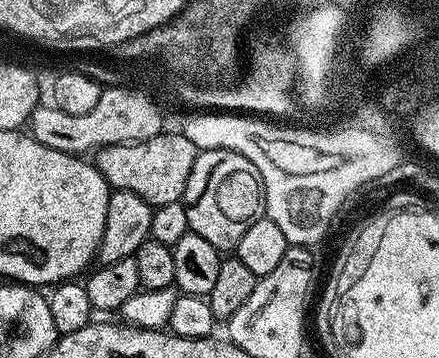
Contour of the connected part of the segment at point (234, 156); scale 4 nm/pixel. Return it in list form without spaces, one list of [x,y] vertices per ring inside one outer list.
[[[222,149],[197,151],[190,178],[186,178],[182,203],[186,210],[188,231],[198,234],[198,238],[206,238],[206,242],[210,242],[210,246],[214,246],[220,253],[231,253],[238,246],[242,234],[250,230],[252,221],[261,215],[264,194],[260,176],[254,166],[238,153]]]

